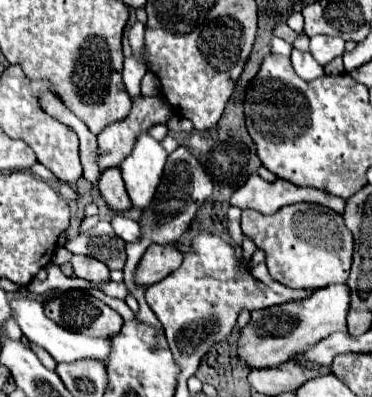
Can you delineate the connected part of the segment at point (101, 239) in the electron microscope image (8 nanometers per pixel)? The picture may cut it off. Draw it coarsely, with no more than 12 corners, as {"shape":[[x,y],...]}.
{"shape":[[99,221],[87,233],[59,239],[81,253],[123,269],[125,241],[111,223]]}

